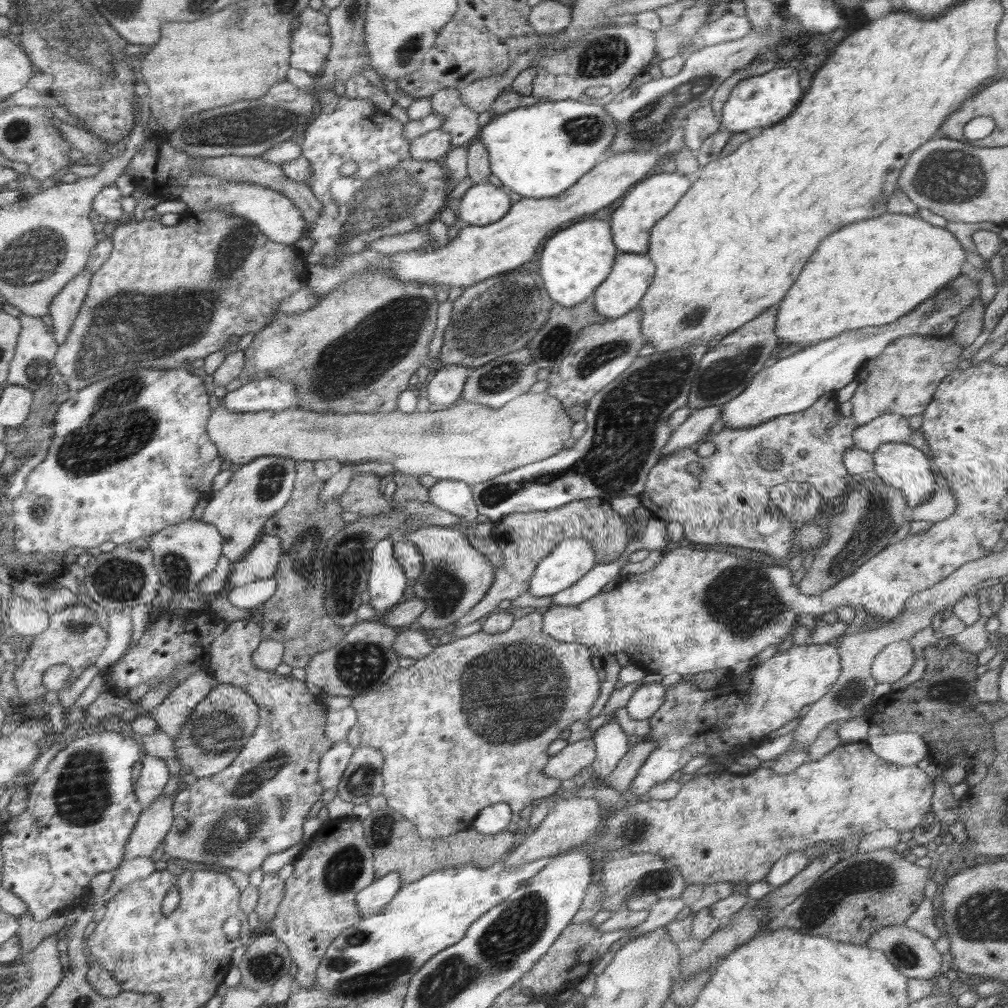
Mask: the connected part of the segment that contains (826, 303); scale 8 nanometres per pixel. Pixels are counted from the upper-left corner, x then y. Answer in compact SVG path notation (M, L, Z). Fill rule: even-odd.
M885 213L874 220L848 224L824 238L818 250L810 256L798 280L782 300L782 306L779 306L775 333L780 342L808 346L826 338L834 338L848 330L890 324L948 286L967 268L965 250L954 234L917 215Z

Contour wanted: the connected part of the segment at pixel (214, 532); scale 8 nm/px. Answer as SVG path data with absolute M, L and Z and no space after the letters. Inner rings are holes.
M190 518L153 534L149 549L161 584L168 586L173 593L180 593L196 589L198 583L212 574L224 551L224 538L213 524Z

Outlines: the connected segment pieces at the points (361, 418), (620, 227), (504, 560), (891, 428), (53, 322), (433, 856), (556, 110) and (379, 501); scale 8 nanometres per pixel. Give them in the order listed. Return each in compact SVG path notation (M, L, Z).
M524 393L522 396L510 400L504 406L492 410L492 408L484 406L483 404L478 404L475 402L466 402L458 400L451 407L434 409L430 412L412 412L412 413L402 413L398 410L392 413L349 413L348 415L326 415L320 416L318 413L304 410L289 410L288 412L280 411L259 411L259 412L234 412L230 411L230 408L226 408L223 404L218 404L214 407L213 416L210 416L209 421L209 439L217 445L217 451L221 453L222 456L226 457L228 462L232 462L234 468L246 463L252 462L259 456L264 455L280 455L286 458L291 458L296 462L300 461L310 461L312 463L318 462L324 459L336 459L342 463L349 462L387 462L392 464L395 472L408 475L409 477L416 477L419 479L421 476L432 476L438 480L450 479L457 480L463 483L468 483L473 486L478 483L486 482L487 480L492 480L497 476L506 474L515 468L520 468L526 466L527 464L538 462L544 460L549 456L555 455L564 449L564 442L572 435L572 425L574 422L572 418L568 416L567 412L564 410L562 403L558 399L555 399L552 395L545 393Z
M656 174L635 184L622 198L622 206L610 218L613 241L618 253L647 254L650 229L670 210L676 207L680 198L688 192L690 180L682 174Z
M600 497L575 500L555 509L515 512L496 520L490 538L501 551L501 564L495 564L494 582L490 585L484 598L474 606L454 626L445 627L443 632L454 632L499 611L502 600L514 600L529 589L529 580L538 563L552 552L552 549L564 539L585 538L594 548L596 562L606 564L616 560L629 543L630 535L627 525L610 502Z
M891 413L857 426L852 436L856 448L872 454L884 443L906 443L912 434L908 419L903 414Z
M85 270L54 298L49 308L49 328L59 346L65 341L66 335L82 306L84 297L92 281L93 274Z
M388 805L372 811L361 821L370 848L373 848L375 879L382 878L389 872L397 872L404 885L416 882L431 872L444 868L458 868L467 862L476 864L478 868L487 869L496 864L502 854L511 850L514 840L519 835L506 829L498 834L482 834L471 827L444 838L424 838L411 821L404 820L400 813L388 808Z
M568 99L538 102L536 105L516 107L504 114L495 115L481 128L477 139L490 155L491 174L498 177L504 188L509 192L518 193L521 197L542 199L566 192L582 176L597 166L598 160L606 159L610 152L606 152L606 148L614 140L614 132L616 126L612 118L606 114L604 104L598 101L584 103Z
M372 472L357 473L348 488L339 497L339 505L348 512L356 512L362 517L380 513L393 513L397 508L390 508L380 490L380 478Z

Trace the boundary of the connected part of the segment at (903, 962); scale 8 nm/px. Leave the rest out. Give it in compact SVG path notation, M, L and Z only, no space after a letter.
M904 924L881 928L865 942L865 945L870 950L882 951L894 965L894 968L897 968L898 972L909 979L935 979L938 972L944 970L945 957L938 953L934 946L934 941Z

